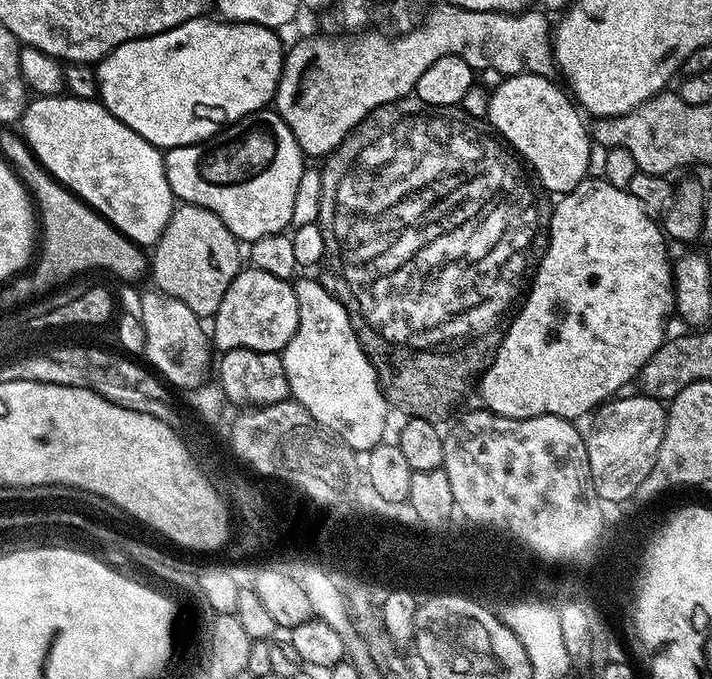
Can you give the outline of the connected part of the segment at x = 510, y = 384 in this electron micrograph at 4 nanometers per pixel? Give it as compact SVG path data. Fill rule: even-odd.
M585 178L581 184L574 186L574 190L563 193L560 201L558 202L558 211L556 215L556 221L554 221L554 227L552 234L546 239L548 249L546 250L546 258L542 260L541 264L544 266L544 272L541 272L541 276L538 277L538 282L533 286L534 296L531 300L528 300L527 308L522 310L519 323L513 326L512 332L506 334L506 338L502 342L502 346L496 351L496 357L494 362L489 368L486 369L483 376L478 381L478 392L480 388L480 396L484 399L483 407L489 412L493 412L496 416L505 416L506 418L514 418L515 420L525 420L526 418L534 418L535 416L560 416L564 420L571 420L573 422L579 421L579 416L584 416L588 411L591 413L593 410L599 409L605 402L611 401L613 397L617 395L631 379L632 381L639 377L642 366L646 366L646 362L650 362L650 358L655 354L658 349L662 347L666 339L666 333L664 333L664 319L669 315L670 317L674 312L674 305L676 302L676 289L674 287L674 264L670 259L668 261L668 244L665 233L662 231L661 225L657 223L653 217L646 214L646 210L642 210L642 206L638 203L638 198L634 198L628 193L627 188L619 188L614 186L608 180L605 179L591 179Z

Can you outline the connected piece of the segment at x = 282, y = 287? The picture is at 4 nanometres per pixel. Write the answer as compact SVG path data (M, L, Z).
M248 266L230 282L226 294L222 294L222 306L218 306L211 321L210 336L220 350L249 348L280 354L294 334L297 322L297 300L289 281Z

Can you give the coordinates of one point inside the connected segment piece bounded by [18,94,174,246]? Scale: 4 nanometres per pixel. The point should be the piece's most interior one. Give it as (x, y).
(111, 168)

